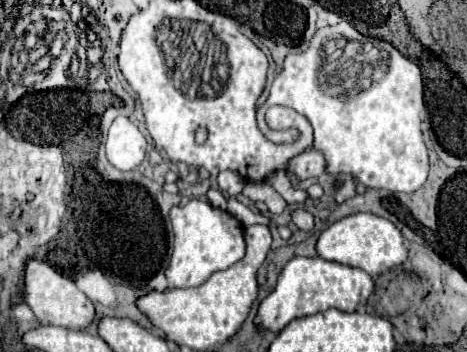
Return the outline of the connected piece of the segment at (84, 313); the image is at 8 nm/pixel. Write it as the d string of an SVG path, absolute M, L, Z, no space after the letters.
M30 259L26 265L24 281L24 301L36 313L42 325L62 325L68 329L84 329L94 317L92 301L74 285L74 281L58 273L48 261Z

